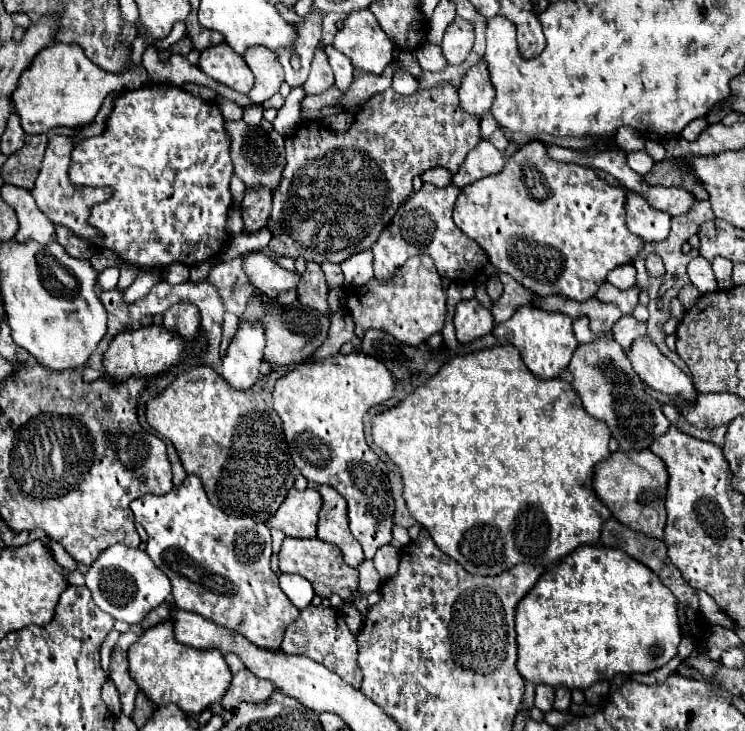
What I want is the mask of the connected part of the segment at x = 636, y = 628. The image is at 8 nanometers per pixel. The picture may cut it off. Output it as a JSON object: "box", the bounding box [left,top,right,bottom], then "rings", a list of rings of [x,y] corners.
{"box":[516,544,682,690],"rings":[[[600,544],[580,546],[580,548],[572,550],[572,554],[568,554],[568,558],[564,558],[556,566],[548,568],[548,572],[536,582],[536,586],[524,596],[524,600],[520,600],[518,610],[516,610],[516,632],[518,632],[518,664],[516,666],[518,666],[518,672],[522,674],[522,678],[532,682],[532,684],[546,684],[552,688],[566,686],[570,690],[584,690],[598,680],[612,680],[616,674],[652,672],[676,656],[676,648],[678,648],[680,638],[682,638],[674,594],[660,582],[660,578],[656,578],[656,574],[652,574],[648,568],[640,566],[634,558],[628,558],[626,554],[622,554],[622,550],[620,552],[610,550],[610,548],[600,546]]]}

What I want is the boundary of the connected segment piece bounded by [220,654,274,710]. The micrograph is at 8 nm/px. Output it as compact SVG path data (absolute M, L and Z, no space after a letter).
M226 654L224 658L232 672L232 682L220 700L224 710L234 710L240 702L266 702L270 698L270 694L274 692L272 682L252 676L252 672L244 668L242 660L236 654Z

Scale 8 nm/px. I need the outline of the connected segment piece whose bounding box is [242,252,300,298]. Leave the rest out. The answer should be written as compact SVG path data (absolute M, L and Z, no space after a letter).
M248 252L244 256L242 268L244 268L250 284L256 290L260 290L262 294L268 294L270 298L276 298L280 292L294 288L300 280L300 276L296 272L288 272L288 270L280 268L264 252Z

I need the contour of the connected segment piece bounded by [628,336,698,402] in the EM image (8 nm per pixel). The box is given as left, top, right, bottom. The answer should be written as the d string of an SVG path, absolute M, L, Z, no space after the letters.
M646 336L638 338L632 344L632 348L628 350L628 358L636 374L650 388L668 396L680 396L686 402L696 402L698 392L692 380L672 360L668 360Z

